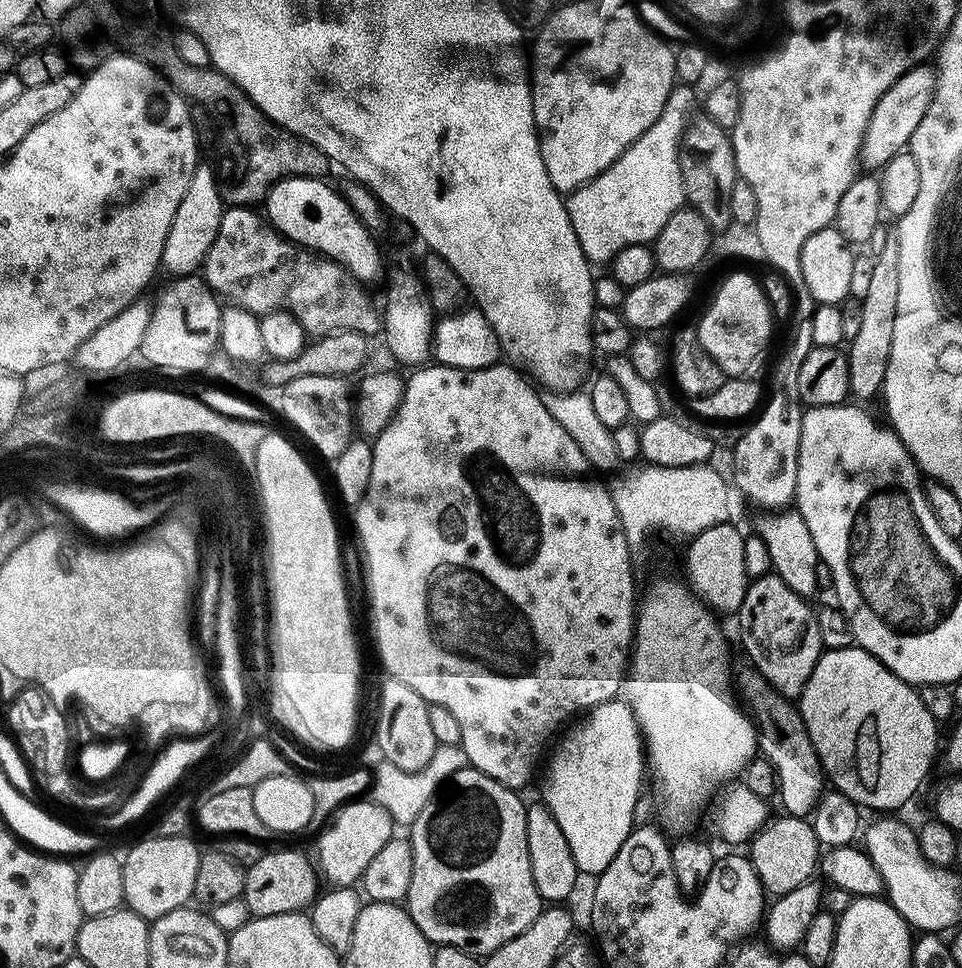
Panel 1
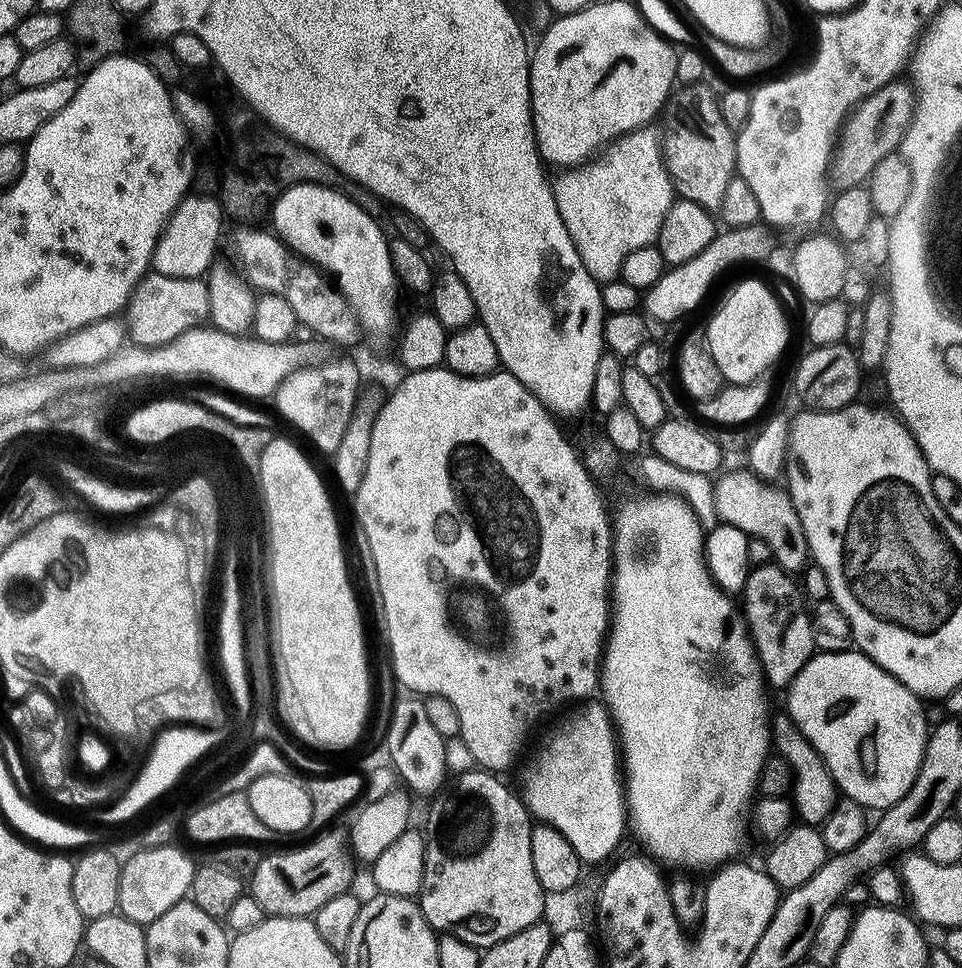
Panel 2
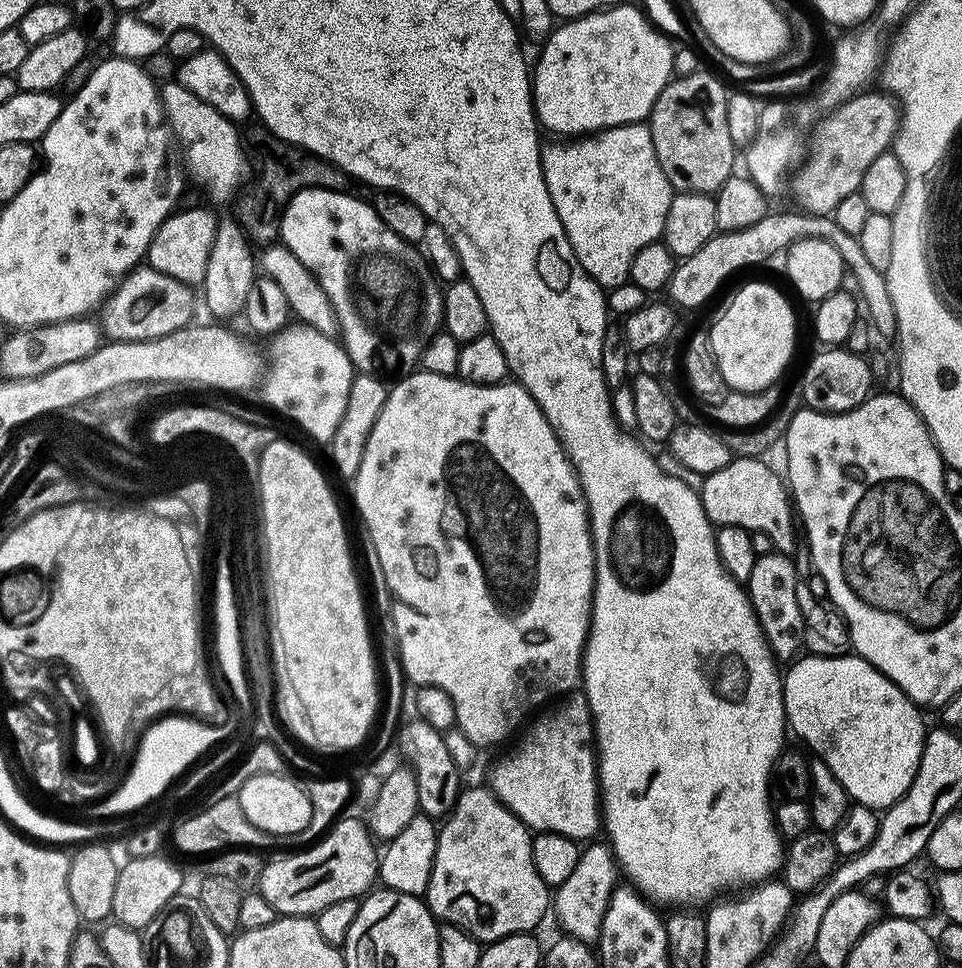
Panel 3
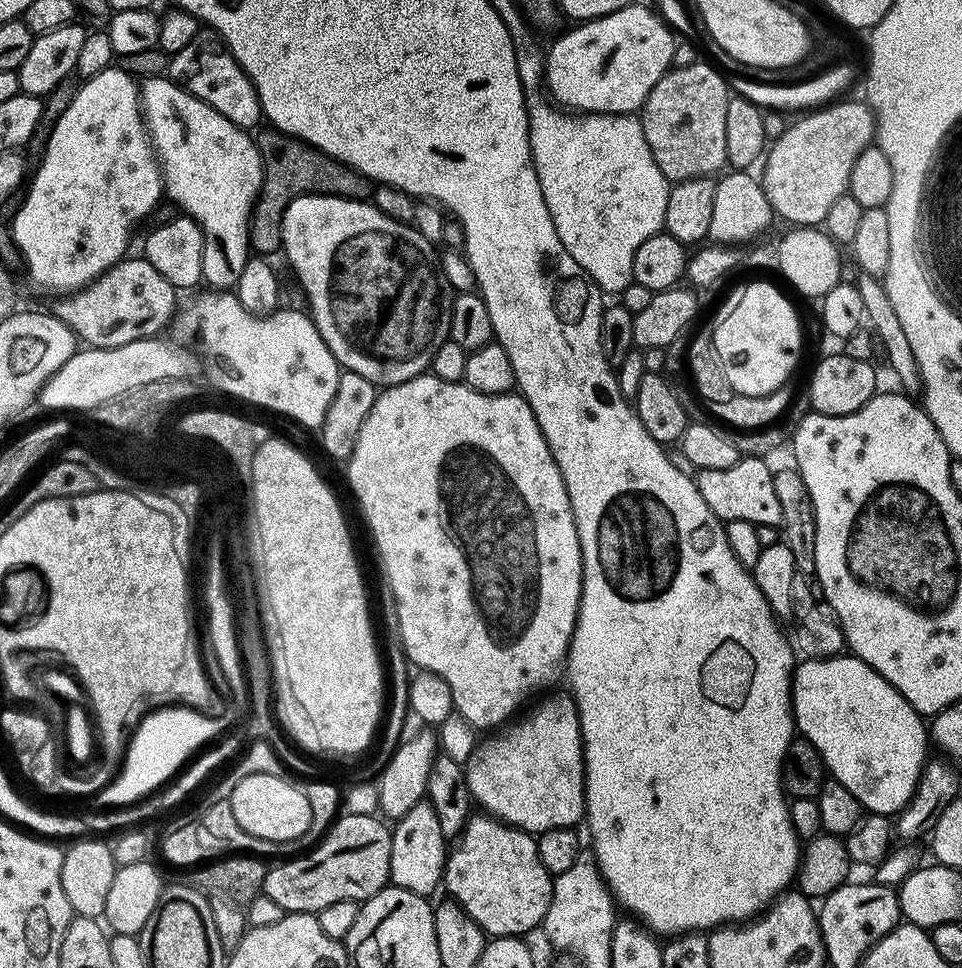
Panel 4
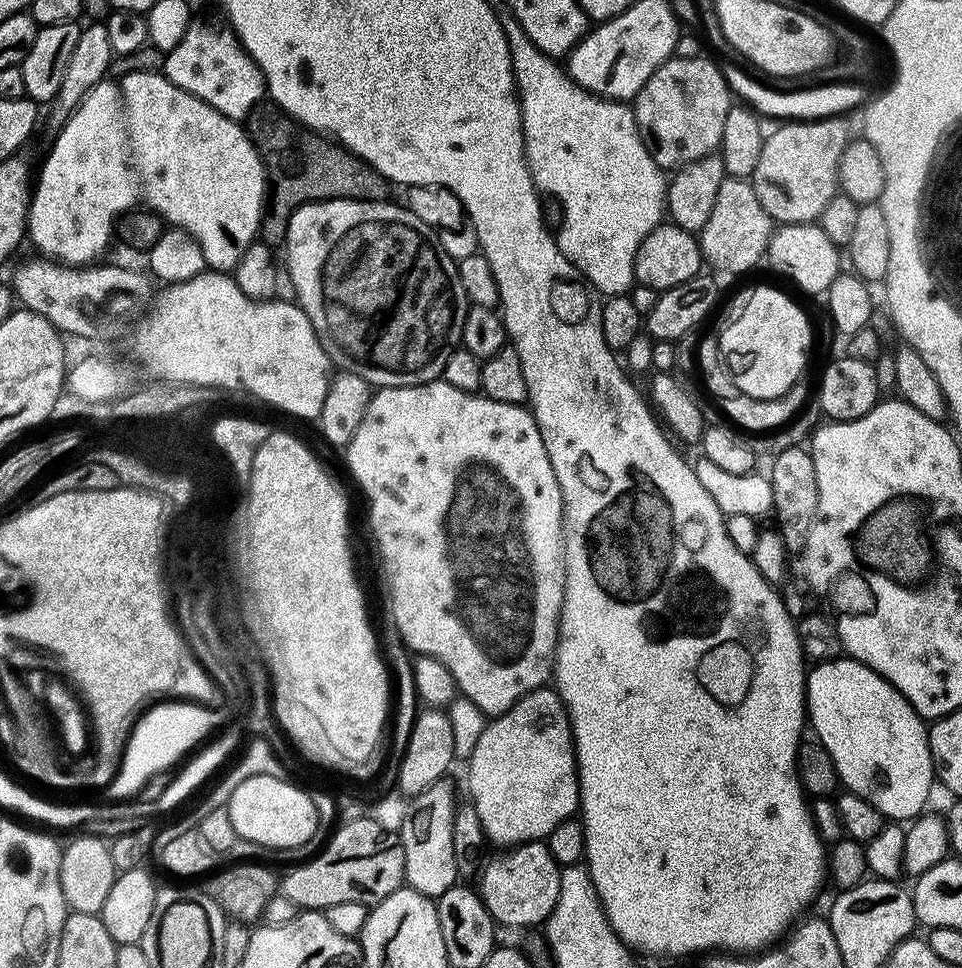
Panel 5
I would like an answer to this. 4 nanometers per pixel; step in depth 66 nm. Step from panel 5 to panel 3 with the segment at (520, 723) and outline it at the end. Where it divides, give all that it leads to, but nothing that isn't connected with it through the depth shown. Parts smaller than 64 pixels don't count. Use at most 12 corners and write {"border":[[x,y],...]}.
{"border":[[565,695],[492,768],[533,833],[602,828],[594,729]]}

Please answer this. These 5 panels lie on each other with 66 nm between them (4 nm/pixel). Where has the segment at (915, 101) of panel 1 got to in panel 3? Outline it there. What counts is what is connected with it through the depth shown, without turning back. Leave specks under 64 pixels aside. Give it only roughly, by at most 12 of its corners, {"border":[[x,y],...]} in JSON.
{"border":[[891,93],[823,117],[790,192],[829,215],[900,127]]}

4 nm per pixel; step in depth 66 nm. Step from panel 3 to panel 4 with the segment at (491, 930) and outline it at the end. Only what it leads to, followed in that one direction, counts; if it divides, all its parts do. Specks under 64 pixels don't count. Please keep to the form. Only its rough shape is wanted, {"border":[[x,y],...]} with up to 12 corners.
{"border":[[471,815],[442,888],[492,938],[539,929],[536,836]]}

